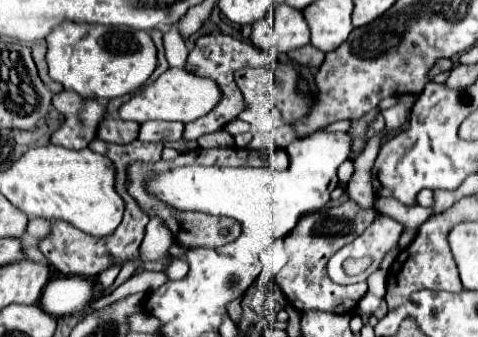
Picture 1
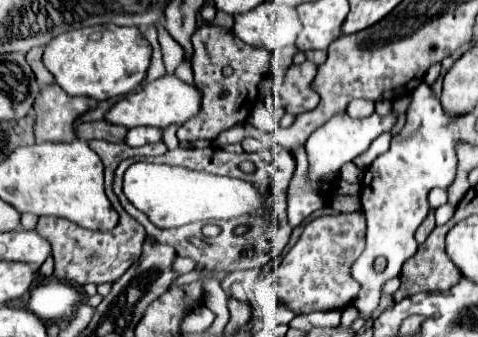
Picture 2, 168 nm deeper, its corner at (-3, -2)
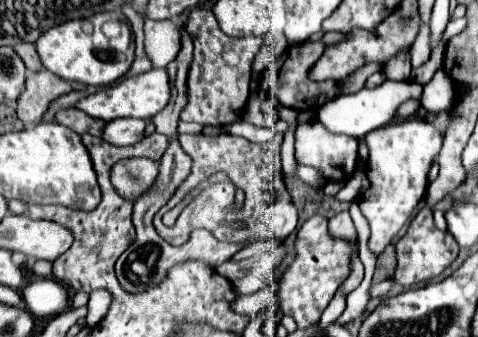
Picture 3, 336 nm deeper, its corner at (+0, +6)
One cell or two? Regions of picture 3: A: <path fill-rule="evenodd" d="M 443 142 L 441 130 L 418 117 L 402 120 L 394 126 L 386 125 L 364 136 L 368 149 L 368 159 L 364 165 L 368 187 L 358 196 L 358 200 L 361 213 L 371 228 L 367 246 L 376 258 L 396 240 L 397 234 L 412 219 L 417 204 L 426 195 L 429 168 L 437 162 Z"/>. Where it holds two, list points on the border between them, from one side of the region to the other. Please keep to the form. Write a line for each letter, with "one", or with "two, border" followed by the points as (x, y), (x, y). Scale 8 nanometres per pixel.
A: one

